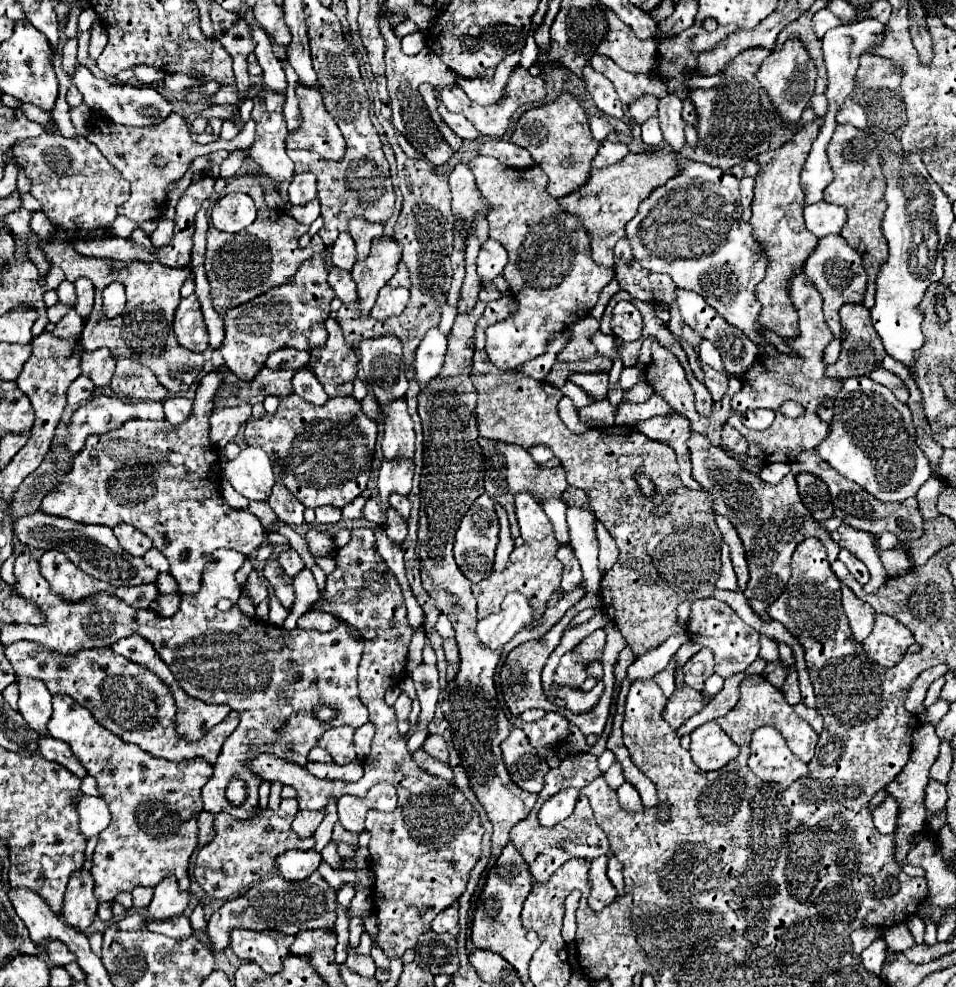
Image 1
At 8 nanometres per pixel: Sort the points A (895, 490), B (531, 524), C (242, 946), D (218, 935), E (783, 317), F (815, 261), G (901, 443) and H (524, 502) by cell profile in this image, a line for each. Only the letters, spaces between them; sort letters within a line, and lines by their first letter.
A G
B H
C
D
E
F

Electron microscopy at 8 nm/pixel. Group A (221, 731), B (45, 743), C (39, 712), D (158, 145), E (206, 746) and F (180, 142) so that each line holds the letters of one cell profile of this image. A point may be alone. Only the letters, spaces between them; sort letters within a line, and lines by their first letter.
A E
B
C
D F

